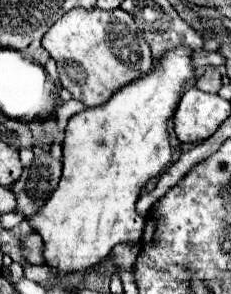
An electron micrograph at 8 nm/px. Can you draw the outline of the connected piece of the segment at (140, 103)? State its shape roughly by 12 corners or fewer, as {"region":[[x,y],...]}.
{"region":[[193,51],[69,119],[29,221],[47,265],[85,273],[141,239],[135,203],[171,161]]}

